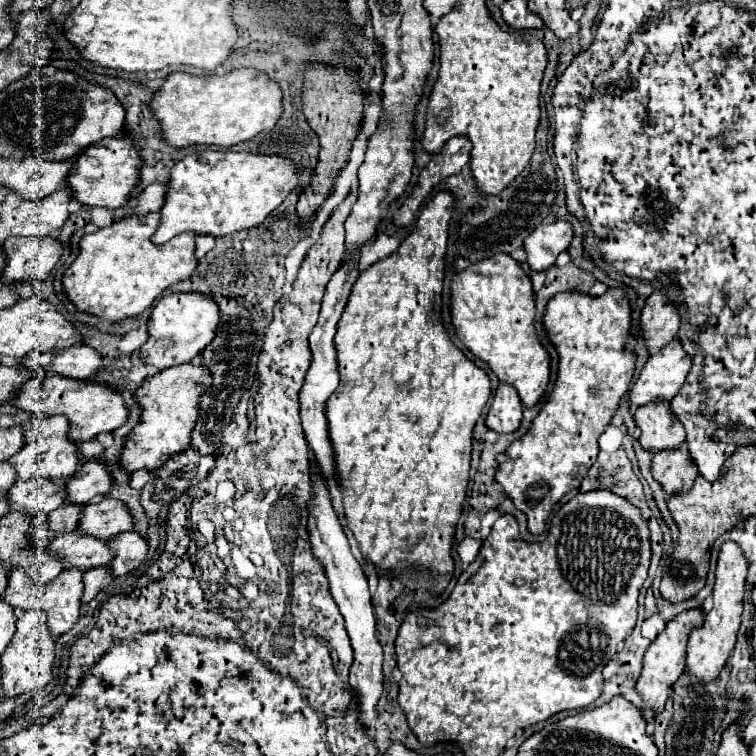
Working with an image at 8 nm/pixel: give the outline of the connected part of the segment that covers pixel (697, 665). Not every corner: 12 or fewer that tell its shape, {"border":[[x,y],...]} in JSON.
{"border":[[720,549],[714,609],[690,633],[686,673],[710,683],[740,627],[748,563]]}

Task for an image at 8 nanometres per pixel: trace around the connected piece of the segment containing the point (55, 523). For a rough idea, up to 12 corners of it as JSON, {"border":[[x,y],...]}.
{"border":[[62,505],[48,513],[54,533],[74,531],[80,505]]}

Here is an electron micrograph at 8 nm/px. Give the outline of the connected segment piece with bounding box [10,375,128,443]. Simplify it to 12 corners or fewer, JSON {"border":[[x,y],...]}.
{"border":[[60,375],[26,381],[10,403],[36,417],[64,415],[74,443],[114,431],[122,397]]}

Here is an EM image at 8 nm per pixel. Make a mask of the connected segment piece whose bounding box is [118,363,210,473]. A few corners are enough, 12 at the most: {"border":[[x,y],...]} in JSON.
{"border":[[204,365],[148,377],[140,423],[124,441],[126,473],[160,469],[190,447]]}

